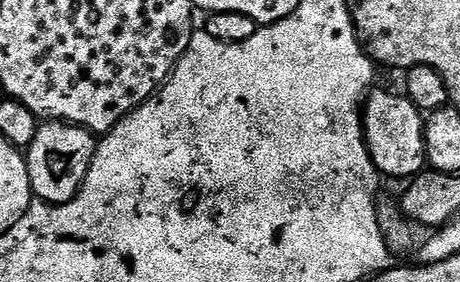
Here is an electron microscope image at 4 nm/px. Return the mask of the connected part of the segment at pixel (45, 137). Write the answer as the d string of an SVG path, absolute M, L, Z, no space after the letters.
M44 121L33 144L25 150L32 195L38 201L50 202L53 206L62 206L73 200L93 164L96 149L96 135L85 127L72 126L69 122Z

